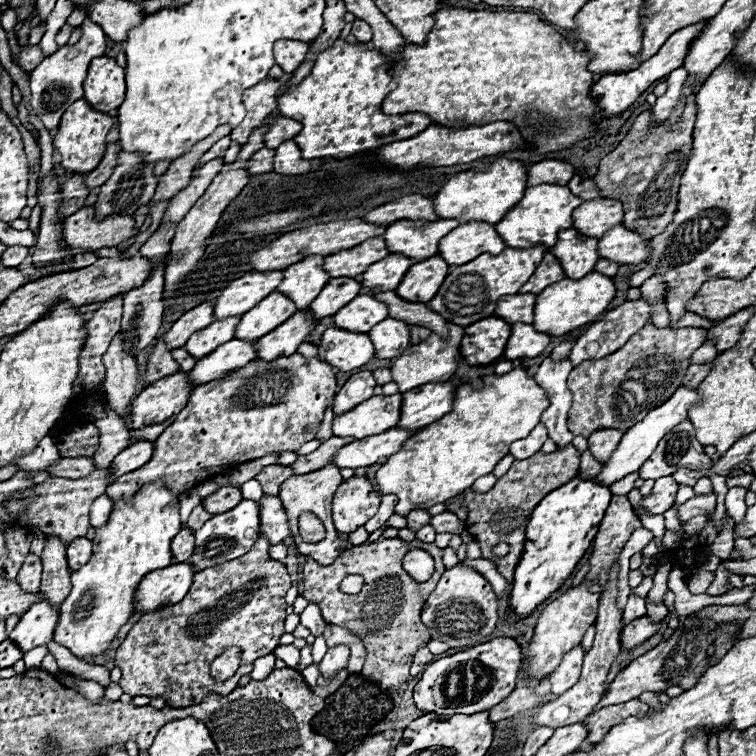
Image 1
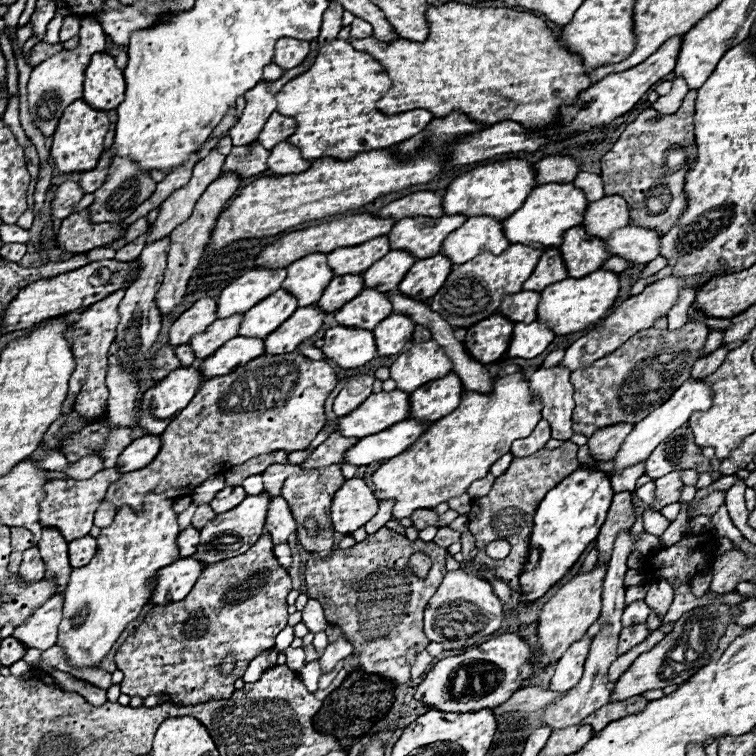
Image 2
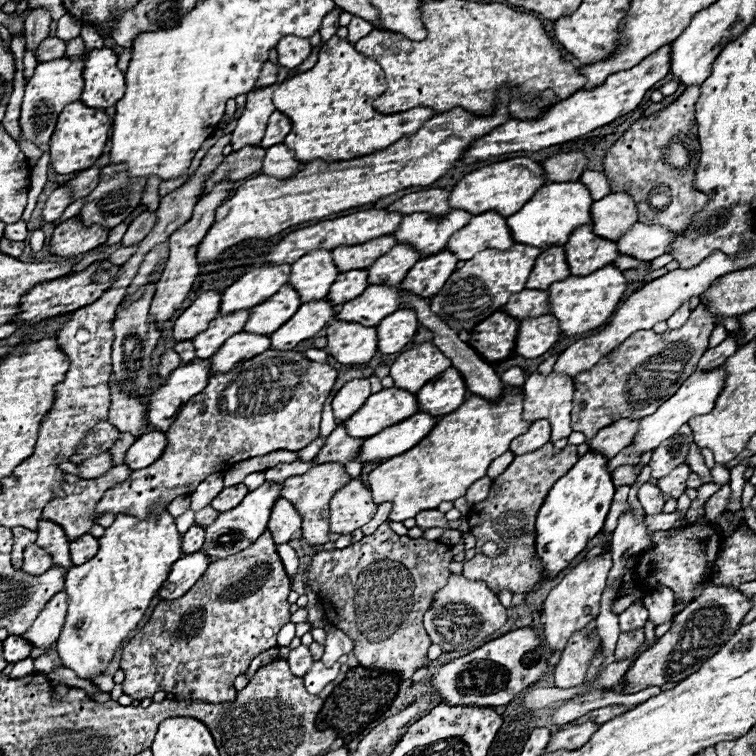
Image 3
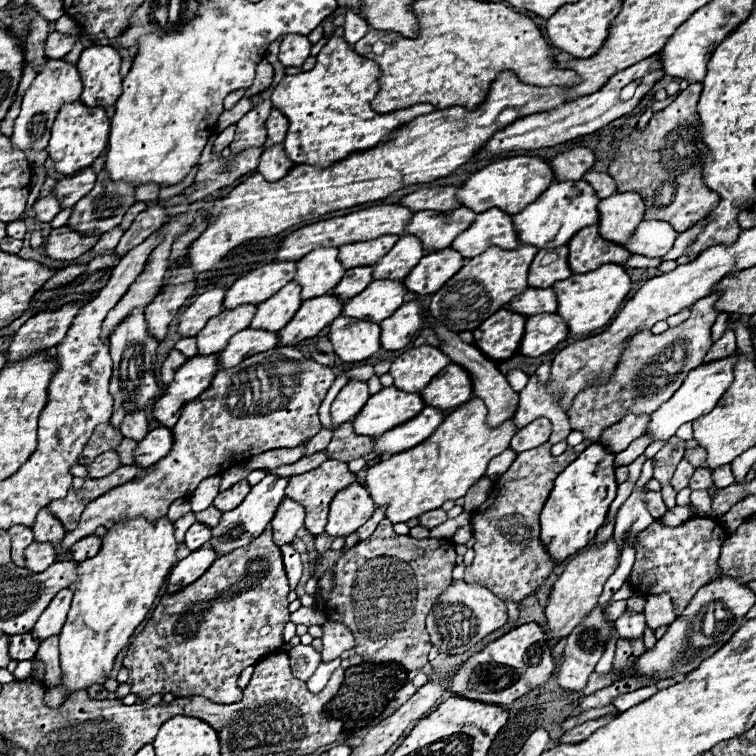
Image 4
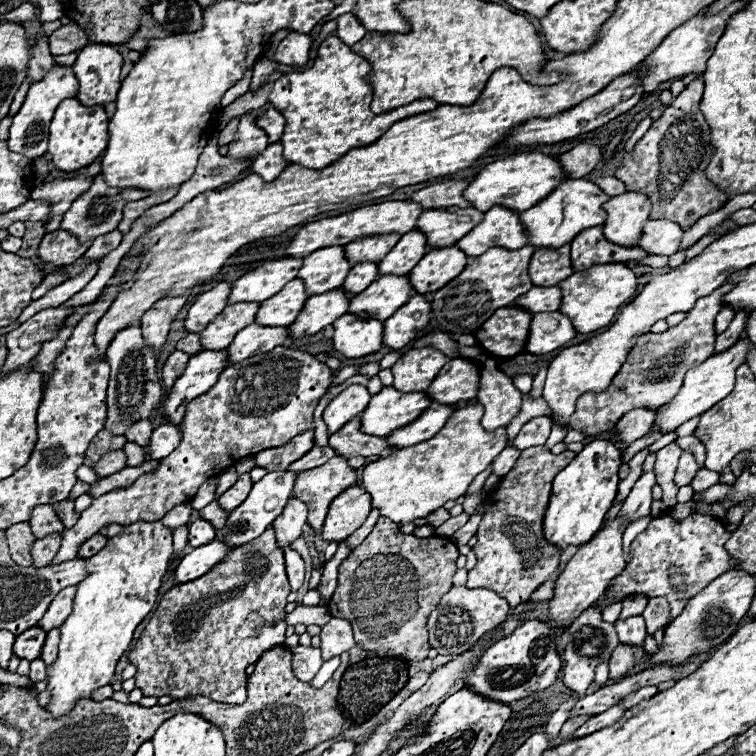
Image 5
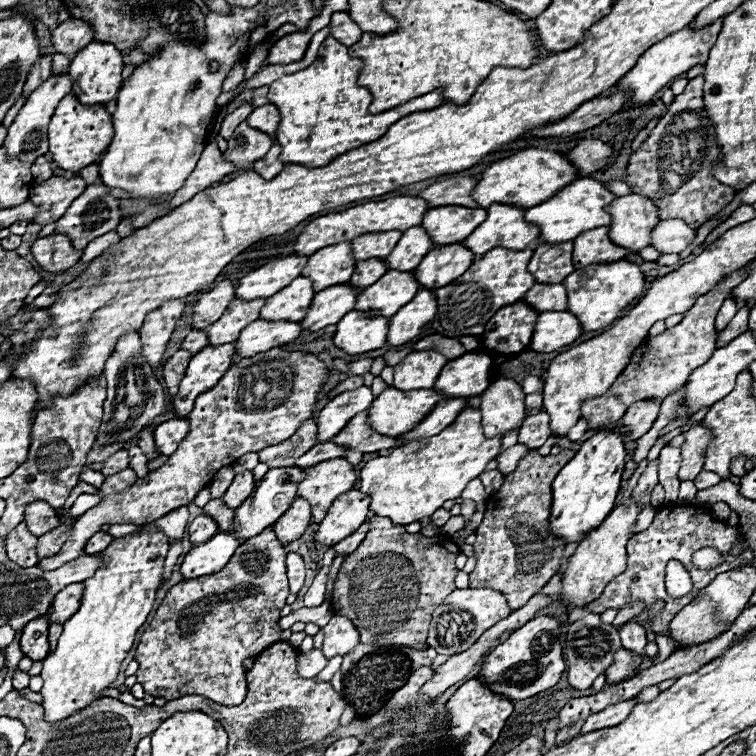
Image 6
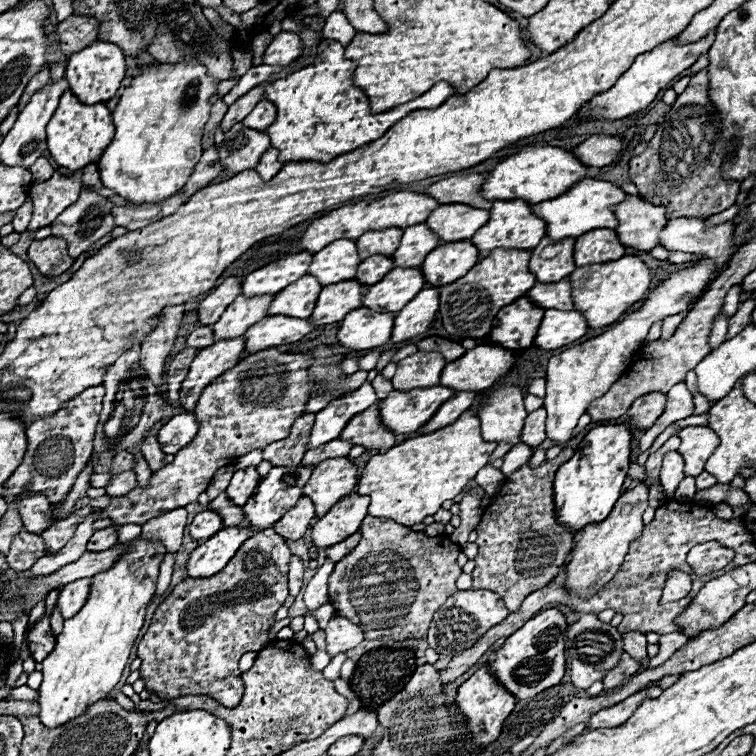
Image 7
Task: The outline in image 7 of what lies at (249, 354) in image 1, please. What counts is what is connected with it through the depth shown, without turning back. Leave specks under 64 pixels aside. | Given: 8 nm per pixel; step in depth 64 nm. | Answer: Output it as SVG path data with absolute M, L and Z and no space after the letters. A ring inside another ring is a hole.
M268 316L256 326L250 326L244 336L248 336L246 350L260 352L264 348L282 346L290 342L298 342L308 332L314 330L314 324L308 318L292 318L292 316Z

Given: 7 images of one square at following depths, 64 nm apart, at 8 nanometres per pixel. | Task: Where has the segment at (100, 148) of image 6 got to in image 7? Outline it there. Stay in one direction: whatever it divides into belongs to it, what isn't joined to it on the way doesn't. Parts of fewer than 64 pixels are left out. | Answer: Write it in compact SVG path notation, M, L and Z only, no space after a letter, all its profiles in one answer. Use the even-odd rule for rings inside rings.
M66 90L60 96L60 106L54 112L52 120L48 122L46 128L48 134L48 150L52 158L68 168L68 170L80 170L100 158L100 154L108 148L108 144L114 138L114 124L112 124L112 114L106 108L104 102L100 104L82 104L70 90Z

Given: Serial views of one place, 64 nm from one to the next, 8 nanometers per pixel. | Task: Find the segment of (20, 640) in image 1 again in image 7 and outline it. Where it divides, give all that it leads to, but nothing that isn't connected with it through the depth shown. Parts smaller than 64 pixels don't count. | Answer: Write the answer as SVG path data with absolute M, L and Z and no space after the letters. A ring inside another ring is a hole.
M80 578L62 588L62 592L58 596L58 608L64 618L72 618L78 614L78 610L88 600L90 588L92 588L92 578Z

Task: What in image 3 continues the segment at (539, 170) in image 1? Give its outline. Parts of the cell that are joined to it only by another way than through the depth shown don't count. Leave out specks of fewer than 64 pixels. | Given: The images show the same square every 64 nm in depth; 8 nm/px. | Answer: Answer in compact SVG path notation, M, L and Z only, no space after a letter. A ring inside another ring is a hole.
M574 150L568 154L558 154L558 156L552 156L542 162L542 166L546 170L546 178L550 182L580 180L582 172L586 170L586 164L588 164L588 158L580 150Z

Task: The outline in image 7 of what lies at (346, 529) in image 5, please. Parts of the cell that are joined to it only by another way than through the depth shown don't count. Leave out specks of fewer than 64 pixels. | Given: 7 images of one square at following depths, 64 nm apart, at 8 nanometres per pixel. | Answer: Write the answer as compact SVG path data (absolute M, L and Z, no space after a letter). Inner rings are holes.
M352 492L340 498L330 512L326 512L312 526L312 542L316 548L328 548L358 532L362 520L368 516L368 498Z

